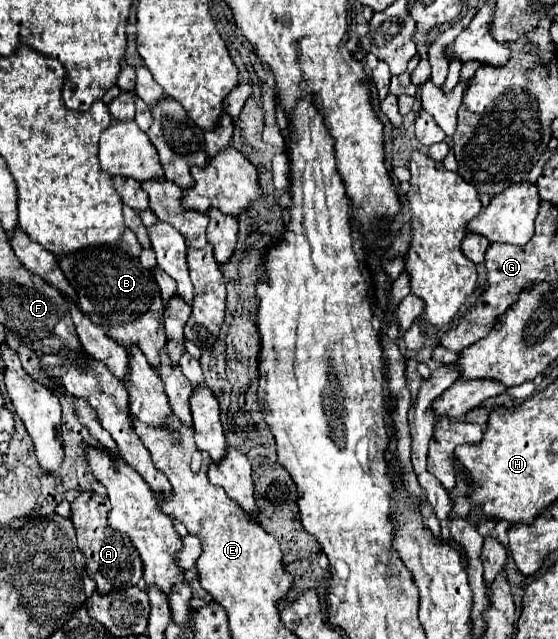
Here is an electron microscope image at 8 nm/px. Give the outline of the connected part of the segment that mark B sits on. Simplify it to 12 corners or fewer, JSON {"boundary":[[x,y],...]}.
{"boundary":[[118,244],[58,260],[80,310],[152,368],[158,284]]}

